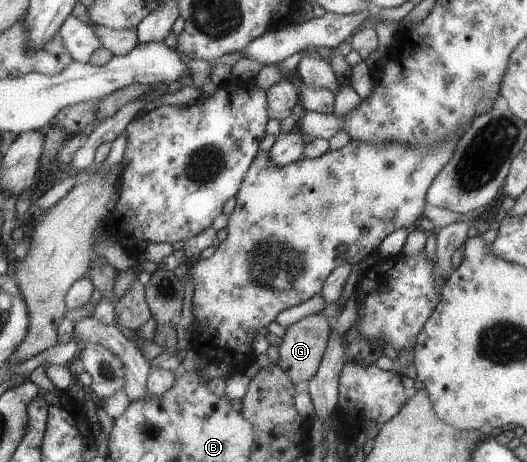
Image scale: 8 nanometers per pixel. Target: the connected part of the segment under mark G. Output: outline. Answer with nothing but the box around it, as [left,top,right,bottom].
[276,313,331,387]

